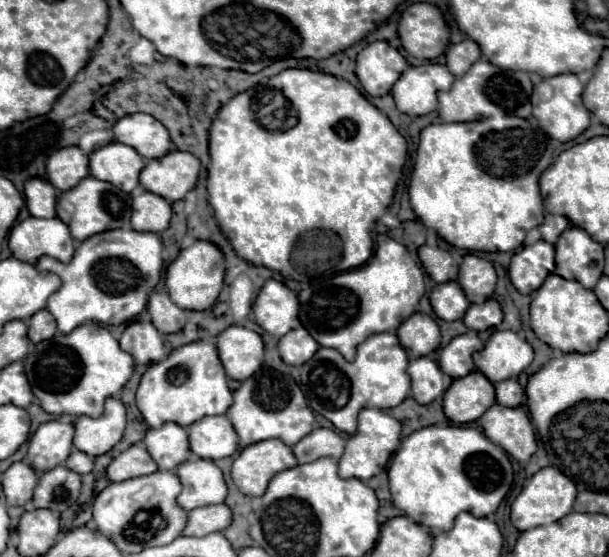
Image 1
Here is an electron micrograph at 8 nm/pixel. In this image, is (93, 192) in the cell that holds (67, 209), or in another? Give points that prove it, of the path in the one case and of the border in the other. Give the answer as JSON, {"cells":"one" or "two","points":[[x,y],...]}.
{"cells":"one","points":[[65,201]]}

